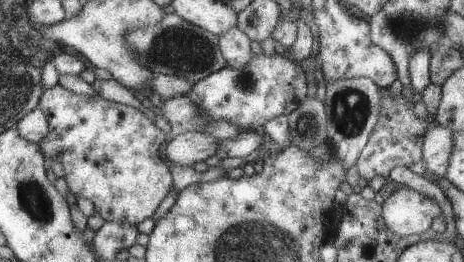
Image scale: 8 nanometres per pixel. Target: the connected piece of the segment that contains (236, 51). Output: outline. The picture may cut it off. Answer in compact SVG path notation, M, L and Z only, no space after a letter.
M238 26L219 36L218 46L229 66L243 69L254 56L251 52L251 40Z

